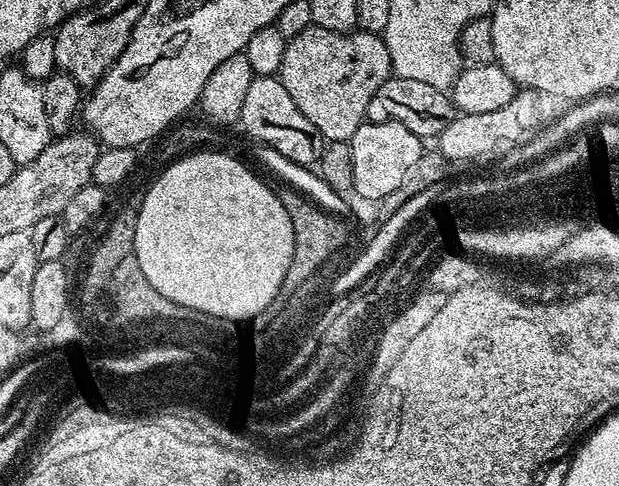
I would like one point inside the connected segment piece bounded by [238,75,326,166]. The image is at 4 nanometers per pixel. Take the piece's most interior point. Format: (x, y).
(268, 113)

